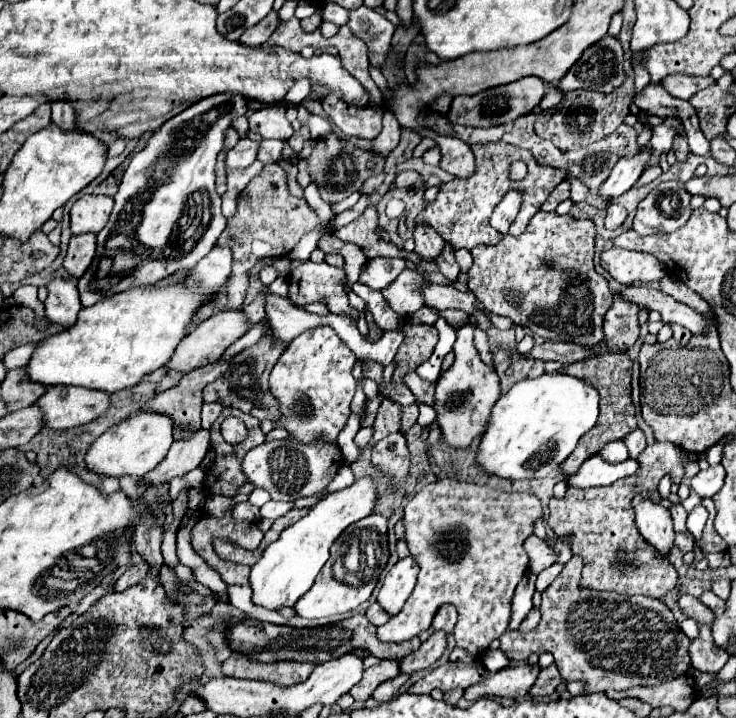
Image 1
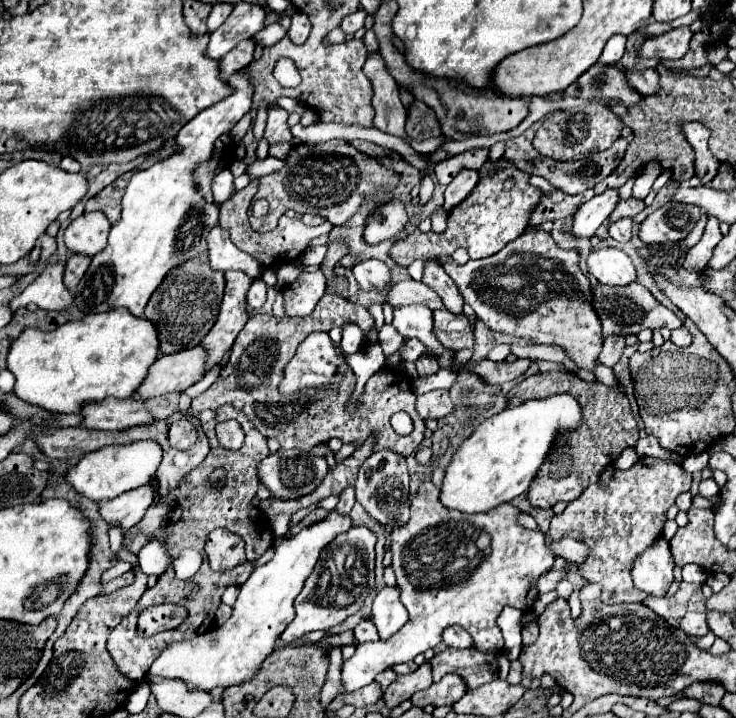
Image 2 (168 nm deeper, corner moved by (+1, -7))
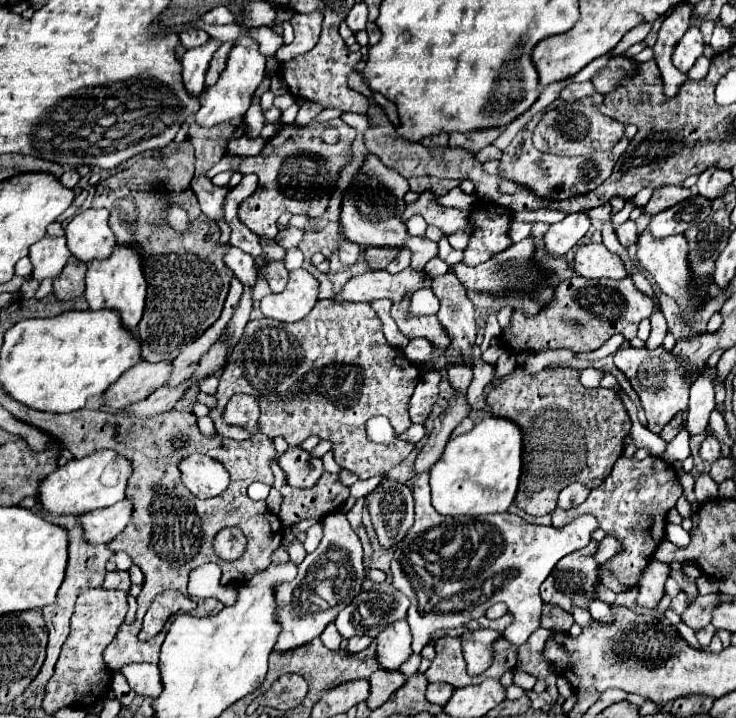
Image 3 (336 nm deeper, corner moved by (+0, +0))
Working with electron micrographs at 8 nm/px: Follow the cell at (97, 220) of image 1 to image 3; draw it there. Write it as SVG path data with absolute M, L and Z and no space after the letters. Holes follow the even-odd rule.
M84 210L66 226L66 244L78 262L90 264L114 252L116 238L108 226L108 210Z

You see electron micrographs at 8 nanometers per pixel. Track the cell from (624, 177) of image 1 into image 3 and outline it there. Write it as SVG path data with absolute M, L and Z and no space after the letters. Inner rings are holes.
M572 212L562 222L556 222L548 228L544 236L544 248L550 256L558 258L566 254L572 246L578 244L586 236L586 230L590 228L590 220L586 212Z

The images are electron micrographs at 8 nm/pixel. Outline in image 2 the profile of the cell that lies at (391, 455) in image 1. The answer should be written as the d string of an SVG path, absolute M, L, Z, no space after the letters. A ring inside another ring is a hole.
M391 449L375 451L359 469L355 495L365 511L379 523L387 527L403 525L403 521L409 519L409 469L405 457Z

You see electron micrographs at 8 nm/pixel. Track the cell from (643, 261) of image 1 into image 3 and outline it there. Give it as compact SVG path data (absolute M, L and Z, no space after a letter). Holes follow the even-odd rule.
M602 242L584 244L574 254L574 270L584 278L614 278L620 280L626 276L624 262L620 256L612 254Z

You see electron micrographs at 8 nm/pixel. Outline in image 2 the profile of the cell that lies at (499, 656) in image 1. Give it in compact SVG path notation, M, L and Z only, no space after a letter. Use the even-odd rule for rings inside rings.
M505 607L497 619L499 629L503 631L505 639L505 655L509 661L515 661L521 653L521 627L523 627L525 611L515 607Z

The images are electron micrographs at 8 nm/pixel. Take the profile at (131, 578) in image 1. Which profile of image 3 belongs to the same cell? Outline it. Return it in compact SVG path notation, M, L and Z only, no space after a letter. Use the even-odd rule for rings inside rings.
M108 572L102 586L106 590L124 590L124 592L128 592L130 576L128 576L128 572Z

